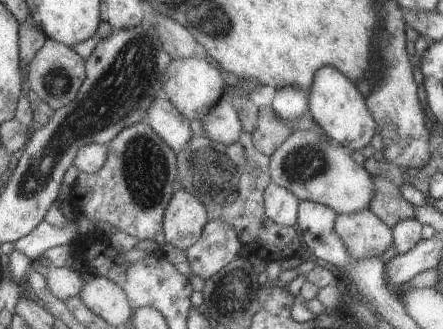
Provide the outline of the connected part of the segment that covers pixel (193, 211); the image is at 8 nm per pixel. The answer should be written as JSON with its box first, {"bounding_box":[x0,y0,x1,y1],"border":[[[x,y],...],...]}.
{"bounding_box":[162,187,208,251],"border":[[[176,187],[162,217],[166,245],[186,251],[199,239],[208,217],[200,201],[187,190]]]}

